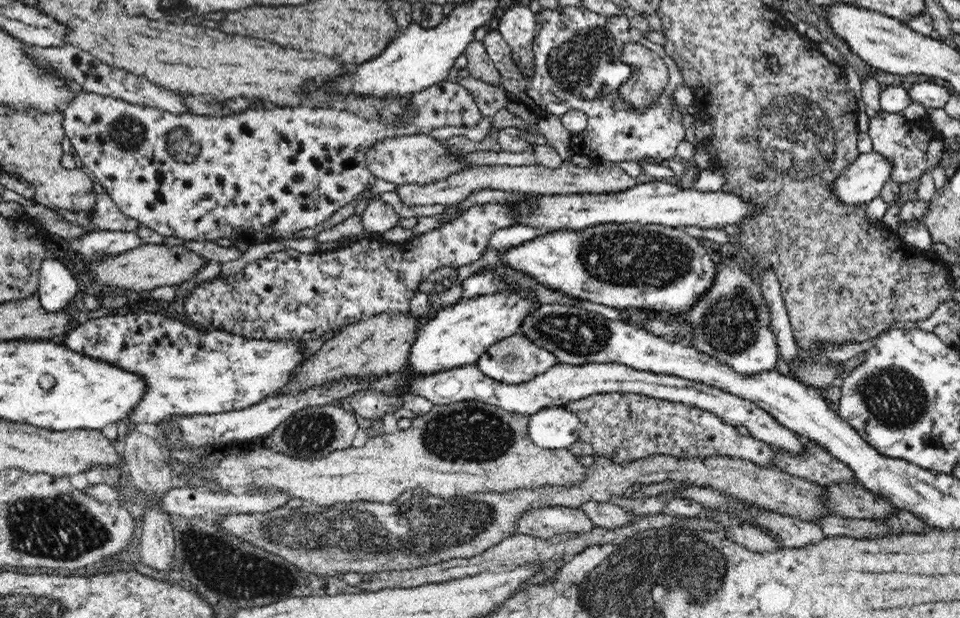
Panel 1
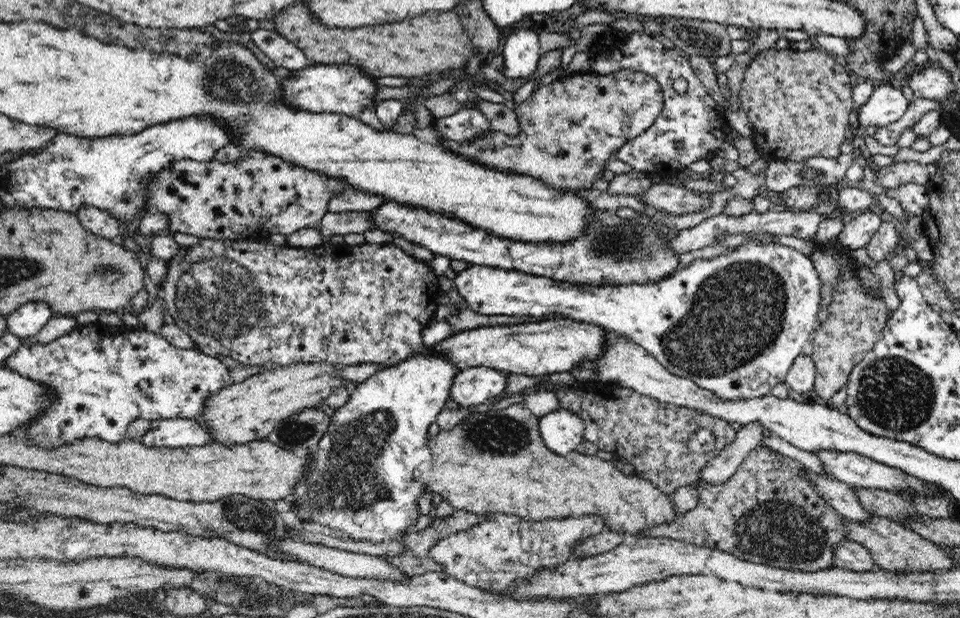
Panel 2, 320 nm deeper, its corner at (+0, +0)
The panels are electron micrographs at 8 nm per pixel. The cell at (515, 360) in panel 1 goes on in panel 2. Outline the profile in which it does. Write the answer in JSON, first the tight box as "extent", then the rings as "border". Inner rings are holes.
{"extent":[448,368,506,408],"border":[[[466,368],[457,372],[448,392],[448,401],[454,401],[458,408],[480,406],[504,390],[506,375],[494,368]]]}

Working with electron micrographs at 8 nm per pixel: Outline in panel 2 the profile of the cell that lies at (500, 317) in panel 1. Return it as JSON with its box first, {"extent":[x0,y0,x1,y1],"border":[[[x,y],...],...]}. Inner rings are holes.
{"extent":[284,351,457,544],"border":[[[434,351],[434,354],[418,353],[353,385],[346,404],[328,416],[326,432],[320,436],[316,448],[310,448],[306,456],[308,466],[304,468],[304,474],[292,484],[292,494],[285,496],[284,499],[294,503],[290,510],[300,519],[327,526],[342,540],[354,542],[382,544],[402,540],[410,531],[416,531],[415,525],[422,515],[419,503],[424,498],[428,502],[432,496],[426,494],[427,484],[414,482],[412,474],[422,460],[433,457],[428,444],[428,428],[445,407],[457,372],[447,358],[437,356]]]}

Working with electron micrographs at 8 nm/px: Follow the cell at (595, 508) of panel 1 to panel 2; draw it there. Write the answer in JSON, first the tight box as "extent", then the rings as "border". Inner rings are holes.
{"extent":[646,445,849,572],"border":[[[761,445],[751,450],[741,462],[740,468],[722,484],[710,484],[699,481],[696,484],[699,502],[696,508],[683,515],[678,515],[671,523],[649,528],[646,537],[669,538],[686,541],[690,544],[716,548],[732,553],[742,560],[756,564],[767,564],[786,570],[814,572],[834,567],[835,548],[849,540],[846,518],[836,511],[823,496],[819,495],[813,480],[809,479],[810,471],[800,461],[770,447]]]}

